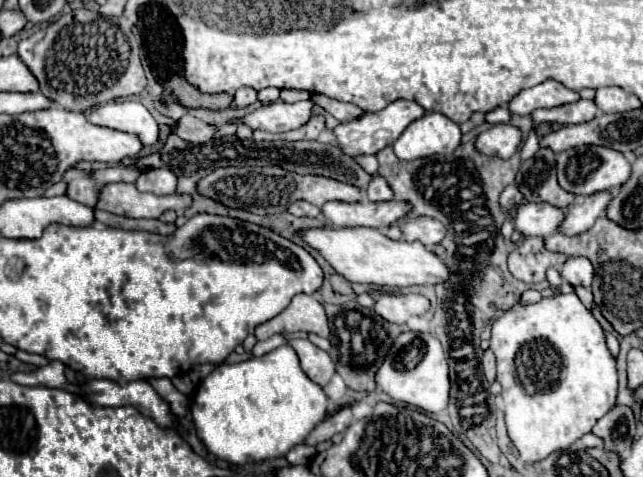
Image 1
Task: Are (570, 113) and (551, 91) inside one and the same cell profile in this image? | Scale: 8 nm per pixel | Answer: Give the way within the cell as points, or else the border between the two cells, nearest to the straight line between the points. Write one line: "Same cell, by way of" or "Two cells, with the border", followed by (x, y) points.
Two cells, with the border (530, 116), (532, 115), (532, 112), (534, 112), (534, 110), (555, 108), (556, 106), (563, 106), (564, 104), (577, 102), (581, 99)

